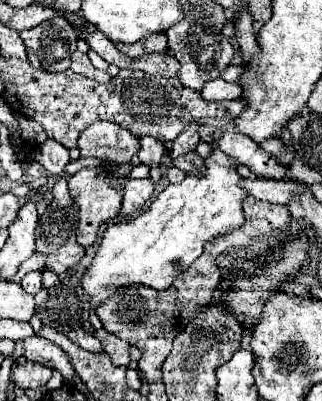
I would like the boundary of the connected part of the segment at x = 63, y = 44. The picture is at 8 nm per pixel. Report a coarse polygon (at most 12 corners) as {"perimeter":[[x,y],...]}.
{"perimeter":[[55,17],[19,33],[29,63],[63,71],[77,31]]}

